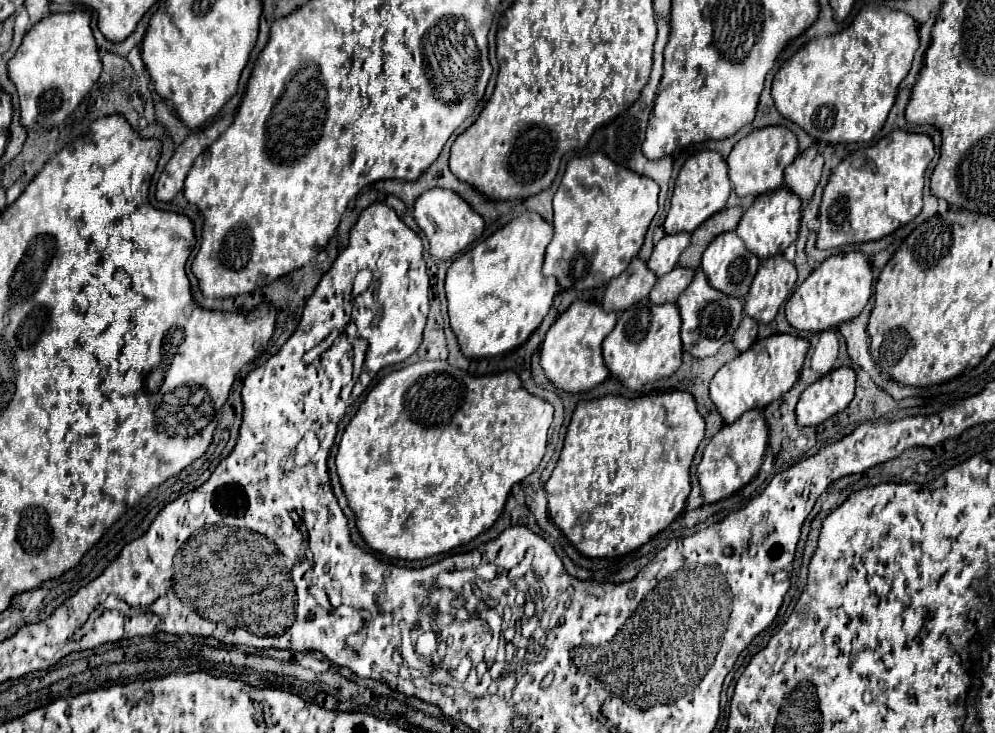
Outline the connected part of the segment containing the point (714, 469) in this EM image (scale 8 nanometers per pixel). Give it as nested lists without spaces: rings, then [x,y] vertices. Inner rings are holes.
[[[747,411],[735,423],[721,427],[721,431],[705,447],[703,459],[697,465],[699,485],[707,505],[729,497],[737,489],[745,487],[757,475],[761,467],[761,459],[767,449],[767,437],[769,437],[769,431],[761,411]]]

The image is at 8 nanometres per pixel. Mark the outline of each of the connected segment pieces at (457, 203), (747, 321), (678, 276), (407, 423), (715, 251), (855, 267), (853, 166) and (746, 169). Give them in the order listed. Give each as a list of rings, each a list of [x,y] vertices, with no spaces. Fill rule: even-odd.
[[[439,187],[435,191],[425,191],[423,195],[419,195],[413,205],[413,217],[419,229],[423,229],[423,233],[427,235],[429,253],[437,261],[451,259],[453,255],[469,247],[475,239],[479,239],[485,229],[481,215],[475,215],[475,211],[471,211],[471,207],[467,207],[467,203],[459,199],[459,195],[455,195],[453,191],[439,191]]]
[[[743,315],[743,321],[739,323],[733,335],[733,345],[737,347],[737,351],[747,351],[747,347],[751,347],[755,339],[757,339],[757,321]]]
[[[675,267],[673,271],[669,271],[667,275],[659,277],[649,299],[651,303],[675,303],[681,295],[681,291],[691,283],[695,271],[693,269],[685,269],[685,267]]]
[[[417,361],[417,363],[411,363],[407,367],[387,373],[369,391],[369,395],[365,397],[365,401],[359,405],[357,413],[345,427],[345,433],[341,437],[339,451],[335,457],[339,481],[341,481],[343,493],[347,497],[347,503],[349,503],[351,511],[355,513],[355,523],[357,523],[357,529],[359,529],[363,541],[373,551],[379,551],[393,559],[409,559],[409,561],[433,557],[433,555],[445,553],[453,547],[469,543],[471,539],[475,539],[479,533],[487,531],[495,523],[495,519],[503,511],[503,505],[507,501],[507,495],[511,493],[511,487],[515,483],[523,481],[525,477],[529,477],[539,467],[539,463],[545,455],[545,449],[547,449],[547,429],[551,427],[551,421],[553,421],[553,407],[545,399],[531,395],[521,385],[517,373],[513,373],[513,371],[505,371],[499,375],[475,377],[475,375],[469,375],[469,373],[449,365],[447,361]]]
[[[731,231],[715,237],[701,261],[701,269],[715,289],[739,299],[745,299],[757,267],[759,257],[747,251],[737,233]]]
[[[849,251],[833,255],[825,259],[789,297],[785,305],[787,321],[797,331],[813,331],[813,333],[821,333],[839,327],[841,323],[853,321],[865,309],[871,297],[871,285],[873,285],[871,265],[863,253]]]
[[[895,129],[889,135],[889,143],[873,145],[873,147],[863,147],[861,151],[853,151],[847,159],[843,159],[831,173],[829,183],[825,185],[823,191],[823,201],[819,209],[819,233],[815,247],[817,249],[833,249],[841,247],[847,243],[865,243],[865,241],[877,241],[899,227],[907,225],[913,221],[923,207],[923,181],[925,181],[925,171],[931,159],[935,157],[935,147],[929,135],[923,133],[907,133],[903,129]]]
[[[763,127],[759,131],[753,131],[751,135],[743,137],[727,157],[729,165],[729,177],[735,185],[735,191],[739,197],[745,195],[763,195],[767,191],[775,191],[783,185],[783,173],[785,167],[789,167],[799,153],[799,143],[795,133],[791,133],[787,127]]]

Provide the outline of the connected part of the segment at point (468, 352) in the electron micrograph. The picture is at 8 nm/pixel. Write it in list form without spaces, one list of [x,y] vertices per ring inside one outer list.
[[[523,213],[477,243],[447,269],[445,293],[451,329],[467,359],[495,357],[521,347],[541,325],[559,291],[557,279],[541,273],[553,225],[539,213]]]

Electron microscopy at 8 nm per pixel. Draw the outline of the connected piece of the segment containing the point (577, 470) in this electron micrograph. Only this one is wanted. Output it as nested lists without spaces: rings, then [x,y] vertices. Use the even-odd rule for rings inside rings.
[[[663,391],[637,399],[607,395],[581,401],[567,427],[557,467],[545,483],[551,521],[579,553],[591,559],[621,557],[639,549],[683,513],[691,491],[689,467],[703,435],[705,421],[697,411],[695,399],[685,391]]]

